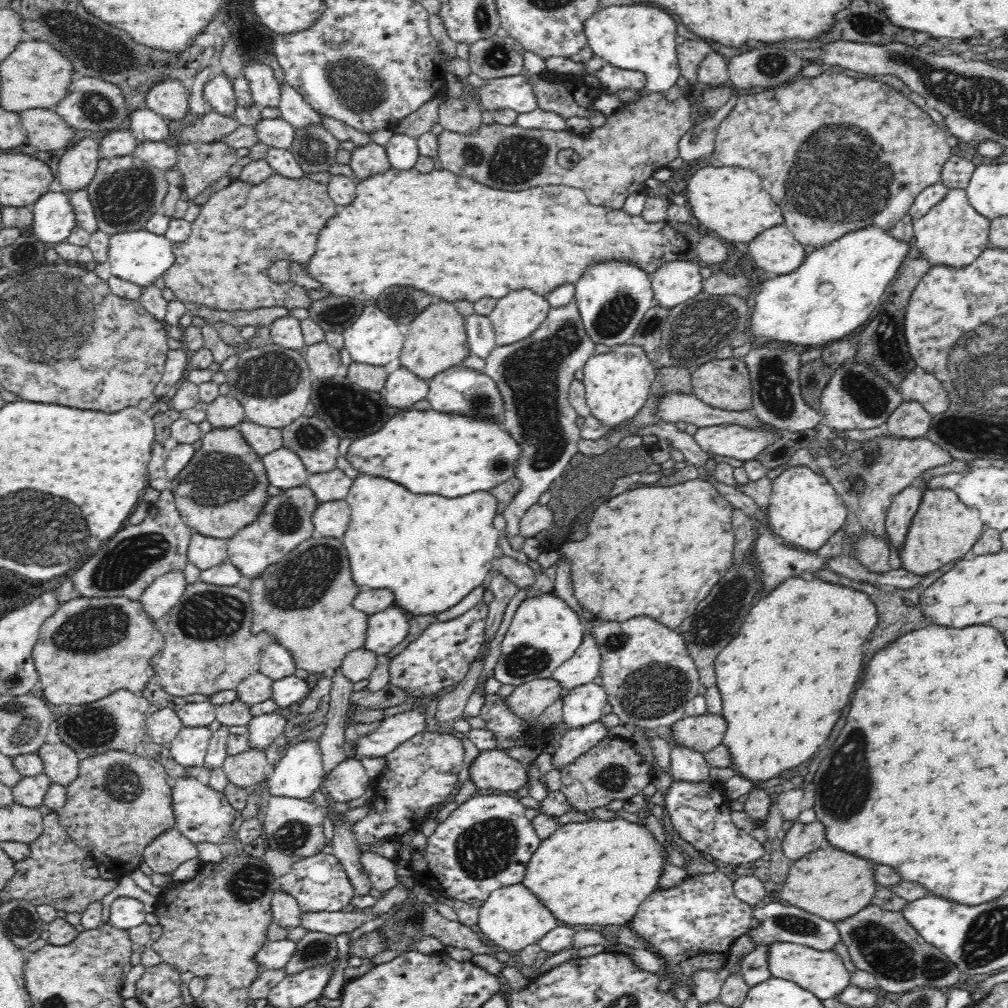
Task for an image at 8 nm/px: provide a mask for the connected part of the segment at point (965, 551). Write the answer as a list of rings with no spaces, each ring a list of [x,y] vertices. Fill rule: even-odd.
[[[925,489],[919,509],[902,546],[898,548],[898,556],[900,568],[918,575],[921,579],[952,560],[968,557],[971,548],[986,530],[981,515],[974,508],[963,504],[952,490]]]

